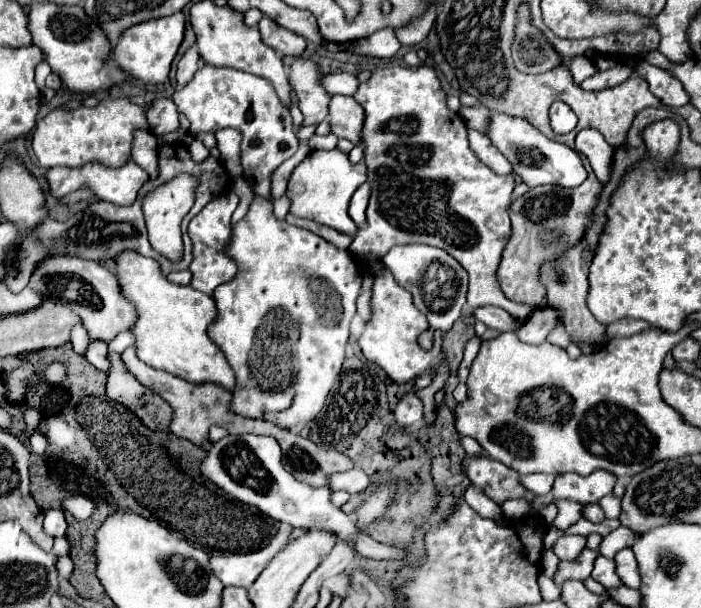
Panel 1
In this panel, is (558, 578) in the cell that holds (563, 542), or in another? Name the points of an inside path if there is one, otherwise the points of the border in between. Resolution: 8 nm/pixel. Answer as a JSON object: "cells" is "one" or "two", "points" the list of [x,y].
{"cells":"two","points":[[561,561],[575,560],[576,556],[579,556],[586,548]]}

